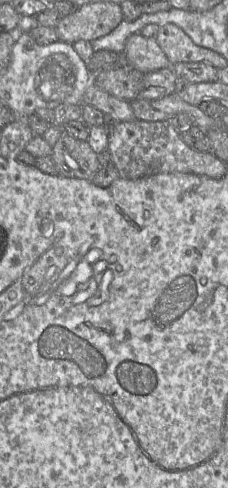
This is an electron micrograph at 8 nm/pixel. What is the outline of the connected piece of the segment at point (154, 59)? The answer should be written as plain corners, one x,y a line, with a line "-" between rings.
140,33
132,34
125,43
124,54
128,65
139,70
143,74
147,74
163,68
171,66
165,53
162,51
156,39
146,38

